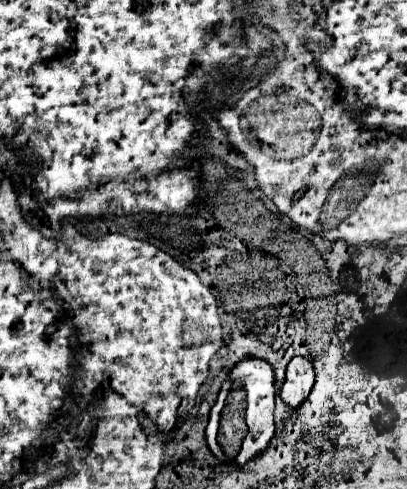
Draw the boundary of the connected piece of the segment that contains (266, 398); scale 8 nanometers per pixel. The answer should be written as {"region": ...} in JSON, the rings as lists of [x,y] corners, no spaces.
{"region":[[[244,357],[242,361],[238,361],[232,371],[228,373],[226,383],[220,389],[220,397],[228,395],[230,385],[234,381],[242,381],[244,389],[248,393],[248,409],[246,409],[246,423],[248,423],[248,435],[242,441],[242,449],[240,453],[234,457],[236,465],[244,465],[246,461],[250,461],[254,455],[258,455],[262,449],[266,449],[268,441],[274,435],[274,397],[276,397],[276,389],[274,389],[274,369],[264,361],[264,359],[256,359],[256,357]]]}

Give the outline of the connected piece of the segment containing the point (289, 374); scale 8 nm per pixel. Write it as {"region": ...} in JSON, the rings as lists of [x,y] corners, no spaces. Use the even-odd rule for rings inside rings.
{"region":[[[294,357],[286,369],[286,381],[282,385],[282,401],[296,409],[310,393],[314,385],[314,365],[308,357]]]}

